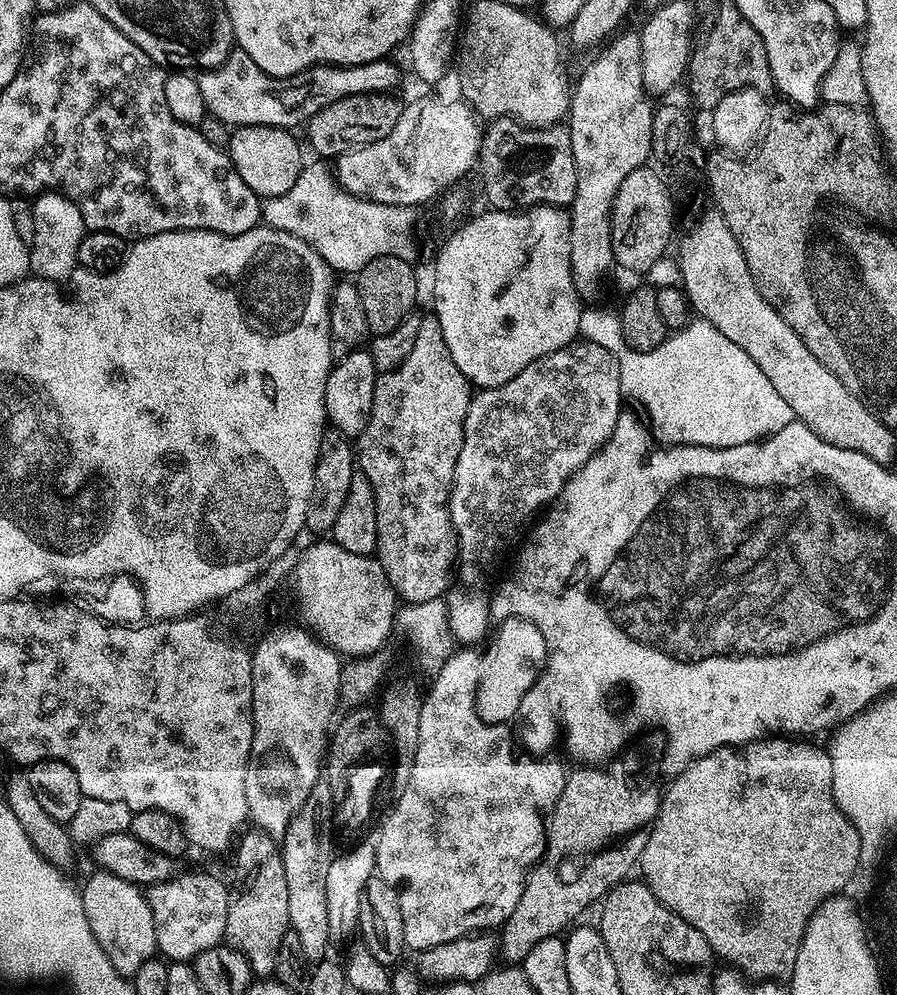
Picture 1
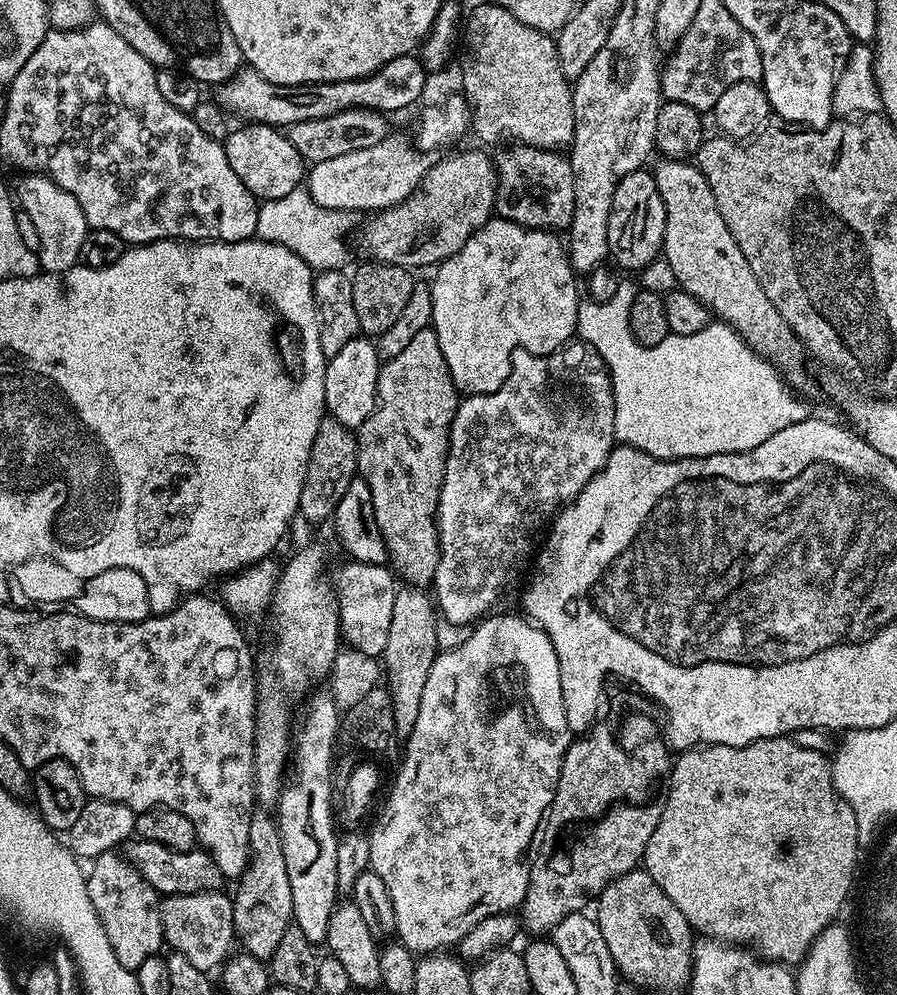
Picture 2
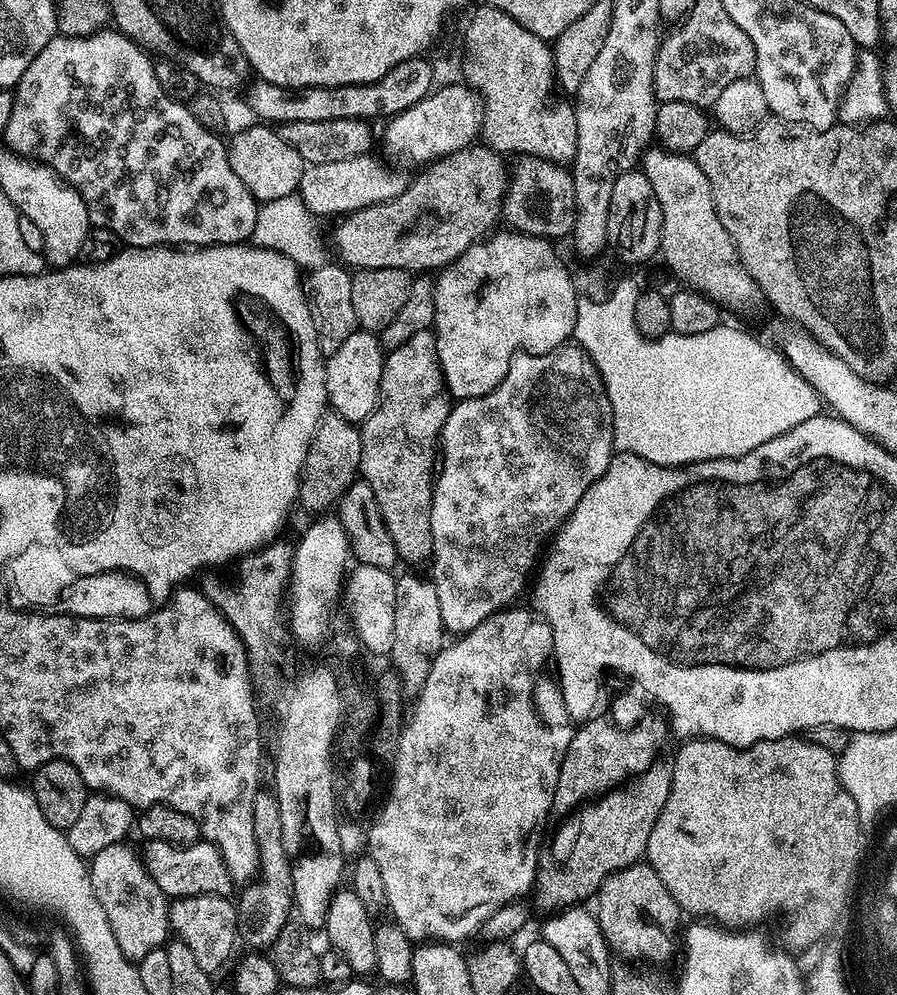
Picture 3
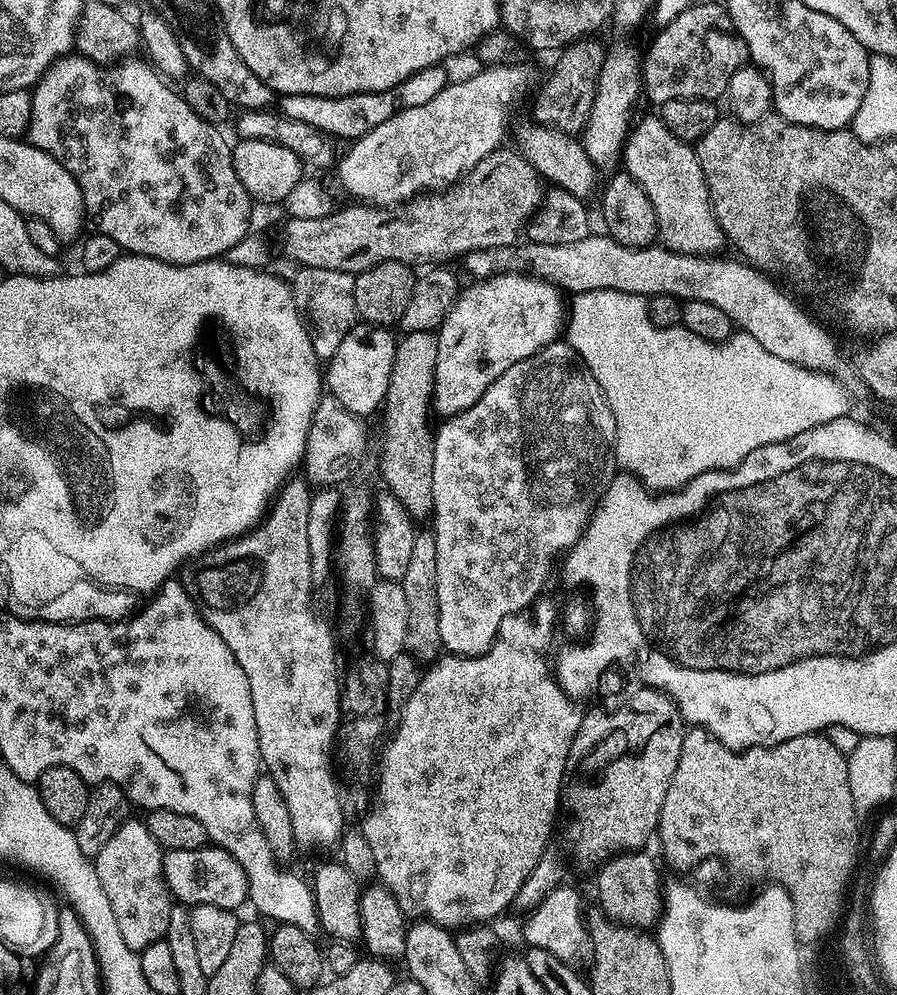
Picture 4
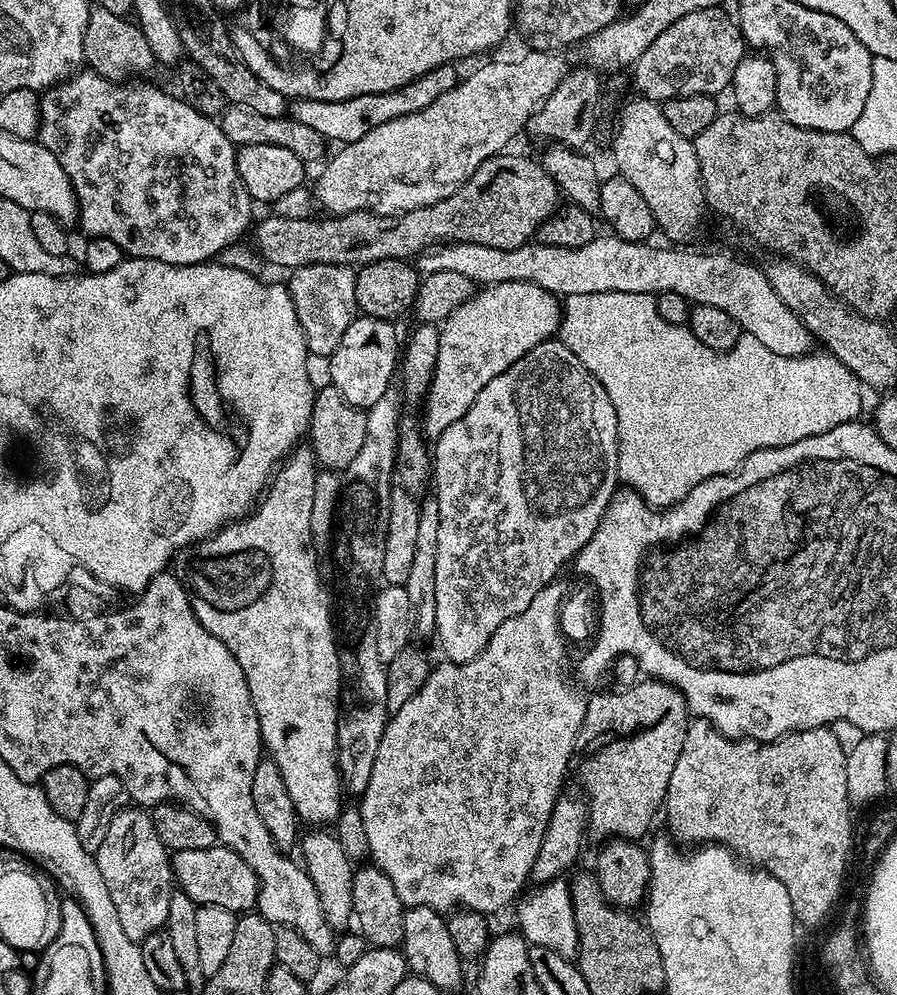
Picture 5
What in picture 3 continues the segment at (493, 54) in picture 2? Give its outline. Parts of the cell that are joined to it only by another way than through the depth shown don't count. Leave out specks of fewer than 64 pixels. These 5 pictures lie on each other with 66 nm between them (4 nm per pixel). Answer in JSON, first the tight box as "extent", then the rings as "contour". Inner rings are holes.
{"extent":[462,4,577,165],"contour":[[[484,4],[466,28],[462,51],[463,81],[482,99],[481,135],[485,145],[503,156],[518,154],[569,165],[577,154],[577,120],[571,105],[546,108],[556,80],[549,43],[522,27],[508,12]]]}

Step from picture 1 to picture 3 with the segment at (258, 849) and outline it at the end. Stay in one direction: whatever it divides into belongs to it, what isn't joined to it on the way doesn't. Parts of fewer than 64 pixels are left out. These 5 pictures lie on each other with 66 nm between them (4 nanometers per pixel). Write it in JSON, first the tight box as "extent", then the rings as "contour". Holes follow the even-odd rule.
{"extent":[242,790,294,950],"contour":[[[261,790],[254,798],[254,842],[258,842],[260,847],[260,881],[251,889],[253,892],[248,905],[242,908],[242,936],[248,939],[252,947],[249,949],[267,950],[271,948],[274,938],[278,938],[278,930],[290,923],[294,912],[292,857],[286,854],[282,842],[282,810],[278,810],[275,791]]]}

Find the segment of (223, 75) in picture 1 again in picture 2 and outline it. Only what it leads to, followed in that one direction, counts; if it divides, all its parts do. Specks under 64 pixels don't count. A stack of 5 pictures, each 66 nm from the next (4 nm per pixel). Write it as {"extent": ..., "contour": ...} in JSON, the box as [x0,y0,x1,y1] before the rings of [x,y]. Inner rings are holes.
{"extent":[214,54,429,126],"contour":[[[409,54],[402,58],[394,58],[394,62],[388,62],[386,66],[378,69],[373,76],[358,78],[357,80],[347,80],[346,82],[318,82],[317,84],[295,84],[294,86],[282,86],[262,78],[247,66],[241,67],[229,80],[219,85],[215,89],[214,96],[221,108],[229,113],[237,112],[243,119],[248,122],[257,124],[271,124],[273,126],[287,126],[306,122],[314,118],[330,118],[330,114],[342,114],[342,110],[351,108],[375,108],[377,112],[393,114],[400,112],[403,108],[408,108],[412,103],[419,101],[424,93],[424,83],[427,82],[429,73],[424,71],[424,64],[421,62],[419,55]]]}

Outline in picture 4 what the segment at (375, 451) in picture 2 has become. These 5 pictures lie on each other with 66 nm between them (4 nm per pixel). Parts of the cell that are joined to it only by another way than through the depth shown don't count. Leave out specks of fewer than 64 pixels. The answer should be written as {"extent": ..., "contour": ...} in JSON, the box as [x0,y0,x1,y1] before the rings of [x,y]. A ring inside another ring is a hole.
{"extent":[380,332,438,521],"contour":[[[406,332],[396,341],[394,364],[390,370],[390,384],[382,405],[384,425],[380,428],[380,476],[392,496],[405,508],[413,521],[427,521],[432,514],[434,490],[434,424],[428,419],[434,416],[432,395],[438,366],[438,342],[436,332]]]}

